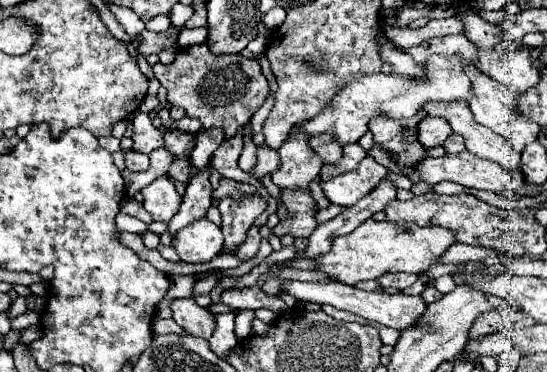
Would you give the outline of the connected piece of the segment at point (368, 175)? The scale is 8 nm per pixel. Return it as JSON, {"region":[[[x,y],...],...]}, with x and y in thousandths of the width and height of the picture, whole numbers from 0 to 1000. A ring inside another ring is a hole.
{"region":[[[667,419],[649,457],[631,462],[601,489],[587,489],[587,505],[609,548],[645,554],[653,538],[675,522],[682,500],[689,500],[689,489],[697,489],[704,473],[707,473],[704,446]]]}

